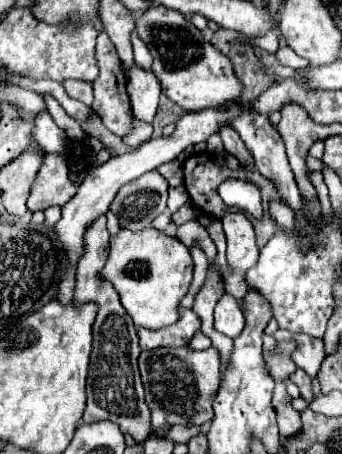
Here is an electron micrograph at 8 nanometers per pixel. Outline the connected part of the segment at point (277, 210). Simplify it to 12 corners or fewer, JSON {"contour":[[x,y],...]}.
{"contour":[[272,202],[270,210],[282,230],[294,228],[294,212]]}

